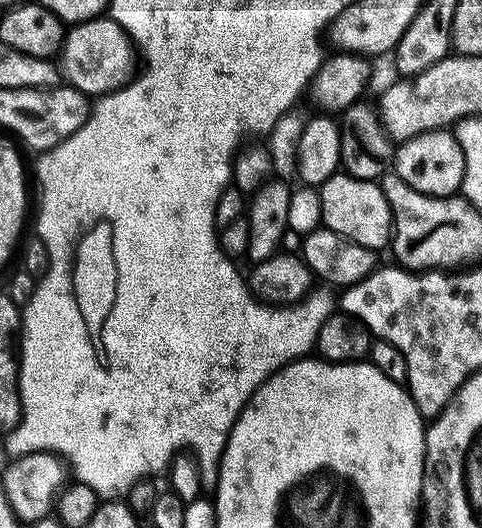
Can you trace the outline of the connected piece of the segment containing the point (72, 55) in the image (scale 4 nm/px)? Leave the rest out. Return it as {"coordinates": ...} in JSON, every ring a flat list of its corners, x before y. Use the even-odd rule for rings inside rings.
{"coordinates":[[109,18,84,20,73,25,67,31,60,53,60,72,65,83,90,98,101,98,129,84,139,64,134,41,115,20]]}

